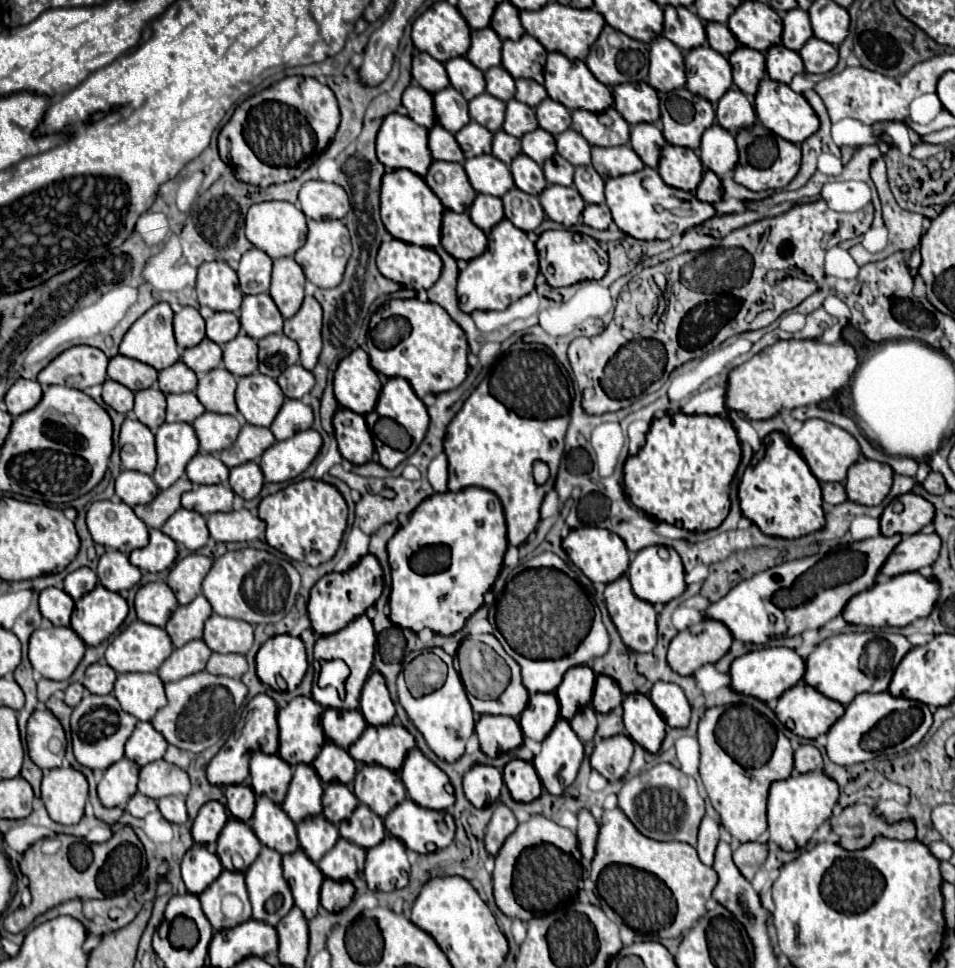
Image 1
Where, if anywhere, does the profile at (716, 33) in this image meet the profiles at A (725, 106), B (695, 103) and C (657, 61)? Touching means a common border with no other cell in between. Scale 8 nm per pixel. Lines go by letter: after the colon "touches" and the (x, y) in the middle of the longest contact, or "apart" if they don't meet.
A: apart
B: apart
C: apart

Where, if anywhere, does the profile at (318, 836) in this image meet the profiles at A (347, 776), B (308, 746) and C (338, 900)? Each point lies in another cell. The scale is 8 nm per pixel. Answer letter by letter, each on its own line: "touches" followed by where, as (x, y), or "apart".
A: apart
B: apart
C: apart

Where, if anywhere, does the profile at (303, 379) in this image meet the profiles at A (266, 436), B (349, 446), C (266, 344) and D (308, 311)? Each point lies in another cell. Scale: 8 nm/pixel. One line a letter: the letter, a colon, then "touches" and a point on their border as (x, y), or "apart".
A: apart
B: apart
C: touches (285, 369)
D: touches (304, 367)

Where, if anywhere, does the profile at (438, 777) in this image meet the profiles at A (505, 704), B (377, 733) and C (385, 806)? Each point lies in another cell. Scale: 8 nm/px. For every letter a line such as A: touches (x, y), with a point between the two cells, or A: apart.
A: apart
B: touches (405, 757)
C: touches (403, 783)

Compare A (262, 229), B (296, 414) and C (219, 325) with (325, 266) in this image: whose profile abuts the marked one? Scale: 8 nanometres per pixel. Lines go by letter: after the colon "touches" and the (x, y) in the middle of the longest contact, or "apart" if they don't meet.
A: touches (305, 237)
B: apart
C: apart

